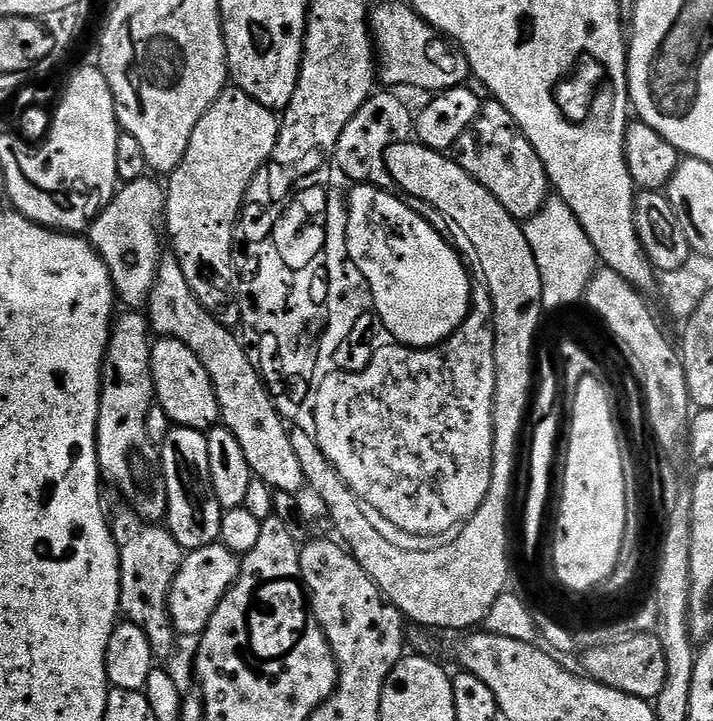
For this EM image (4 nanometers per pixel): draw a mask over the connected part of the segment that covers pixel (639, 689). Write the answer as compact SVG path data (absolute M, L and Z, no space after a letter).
M655 632L634 634L625 640L615 640L613 644L587 648L582 654L582 660L584 660L585 668L583 671L591 679L610 686L614 690L622 690L634 698L653 702L666 683L665 651L662 650L662 644Z

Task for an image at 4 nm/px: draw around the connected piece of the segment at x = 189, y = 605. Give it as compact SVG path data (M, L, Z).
M219 542L210 546L202 546L198 550L188 552L182 566L170 586L168 595L168 613L172 619L172 627L181 637L199 637L206 630L214 610L218 610L218 602L232 589L232 584L240 573L241 557Z

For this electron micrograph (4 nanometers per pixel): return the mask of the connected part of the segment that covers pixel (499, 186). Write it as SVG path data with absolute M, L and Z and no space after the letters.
M499 106L485 107L480 113L480 119L475 120L467 130L458 138L454 149L454 159L462 166L476 181L484 187L494 199L506 209L511 216L523 222L529 220L533 214L540 209L545 200L550 196L550 185L544 164L538 158L534 146L517 128L514 118L509 112Z

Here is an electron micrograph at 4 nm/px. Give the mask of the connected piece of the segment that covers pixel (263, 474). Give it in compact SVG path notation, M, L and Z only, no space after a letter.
M174 258L161 259L146 305L146 319L151 331L157 337L190 346L198 362L206 366L206 374L210 374L218 398L220 420L223 427L238 438L238 446L242 446L242 454L246 454L246 462L250 462L253 477L264 480L277 492L299 493L299 488L305 487L304 475L294 454L294 446L290 446L289 429L284 428L285 421L276 411L274 400L265 396L264 387L257 383L260 373L253 357L238 344L235 331L231 327L223 328L212 316L215 315L201 306L194 290L190 290L182 266L178 266Z

